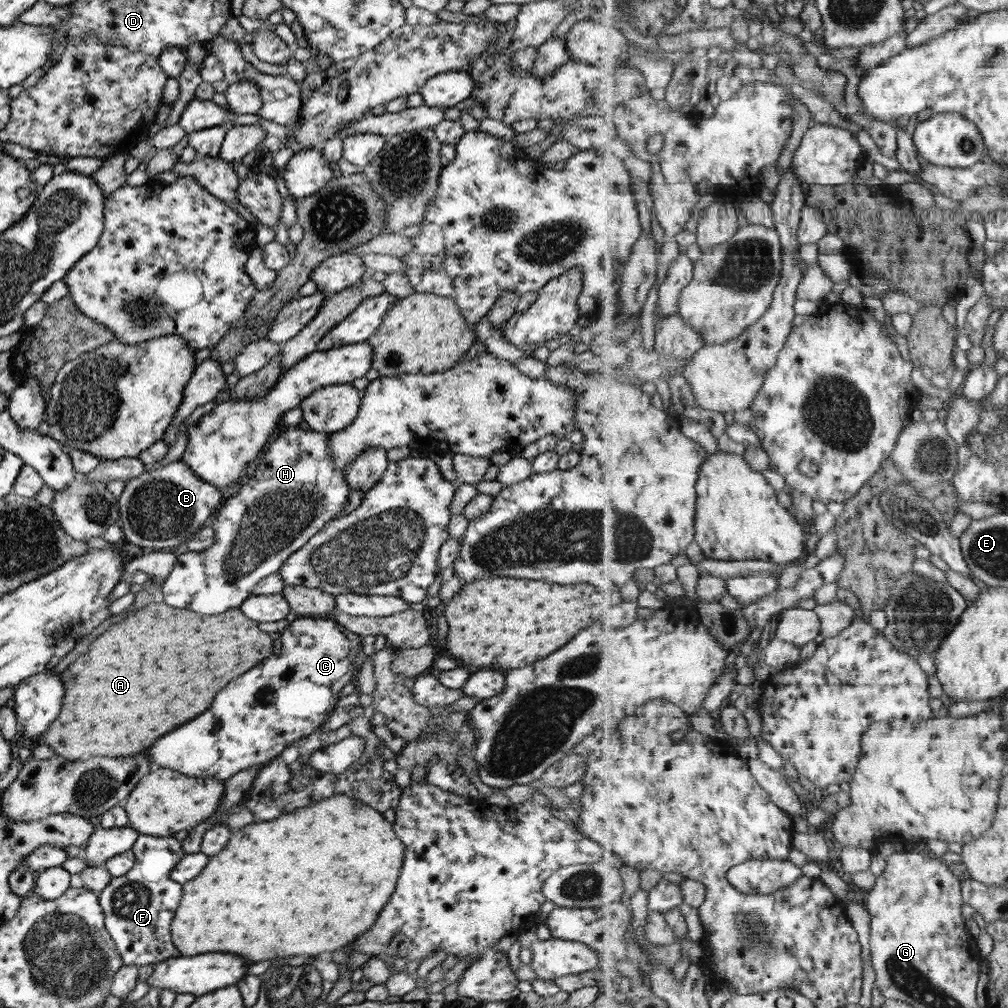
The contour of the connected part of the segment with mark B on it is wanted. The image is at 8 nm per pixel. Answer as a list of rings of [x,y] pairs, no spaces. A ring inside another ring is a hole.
[[[182,460],[170,462],[155,471],[140,474],[124,484],[121,494],[116,498],[118,524],[122,541],[141,547],[145,551],[180,550],[185,541],[211,520],[221,503],[220,491],[197,478]]]

